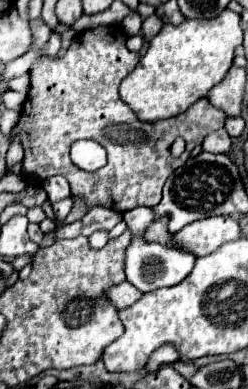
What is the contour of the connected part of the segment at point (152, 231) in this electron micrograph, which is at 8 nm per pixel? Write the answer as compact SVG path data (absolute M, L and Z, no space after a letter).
M167 215L165 217L161 217L161 219L155 219L147 229L145 229L145 239L149 241L149 243L163 243L163 245L171 245L171 247L175 247L177 243L175 243L175 239L173 239L173 235L169 233L169 229L167 229Z

